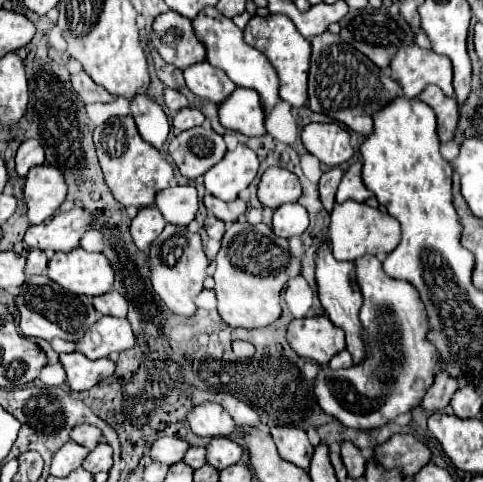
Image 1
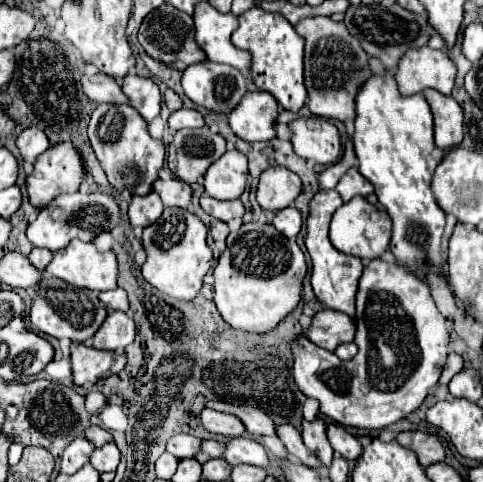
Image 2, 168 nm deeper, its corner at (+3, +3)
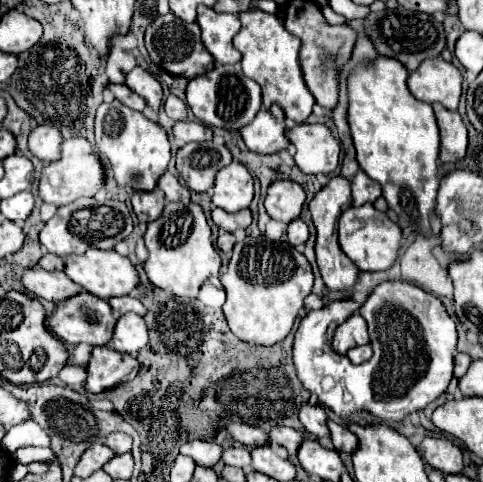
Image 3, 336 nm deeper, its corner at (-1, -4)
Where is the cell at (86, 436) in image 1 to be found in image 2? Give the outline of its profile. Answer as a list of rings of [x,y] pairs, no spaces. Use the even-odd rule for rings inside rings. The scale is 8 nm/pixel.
[[[92,425],[84,435],[86,435],[86,439],[92,441],[96,447],[102,447],[102,445],[106,445],[106,443],[112,441],[110,431],[106,431],[106,429],[102,429],[102,427],[94,427],[94,425]]]

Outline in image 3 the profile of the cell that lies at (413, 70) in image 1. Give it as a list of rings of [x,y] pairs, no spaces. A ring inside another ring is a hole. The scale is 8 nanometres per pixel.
[[[428,58],[408,76],[408,88],[416,100],[440,102],[444,108],[456,110],[462,92],[462,74],[452,64],[438,58]]]

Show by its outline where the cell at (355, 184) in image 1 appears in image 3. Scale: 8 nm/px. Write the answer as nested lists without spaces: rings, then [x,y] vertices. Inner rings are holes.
[[[362,170],[350,180],[350,188],[352,188],[352,206],[362,206],[366,202],[374,202],[382,194],[380,184],[376,184],[376,180],[368,178]]]

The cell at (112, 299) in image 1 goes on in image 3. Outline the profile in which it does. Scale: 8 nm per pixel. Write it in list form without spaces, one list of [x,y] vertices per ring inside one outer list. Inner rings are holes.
[[[128,294],[128,296],[120,296],[120,298],[110,298],[108,304],[112,306],[112,310],[120,316],[120,314],[126,314],[126,312],[134,312],[138,316],[144,316],[146,308],[140,304],[140,300],[136,300],[136,296]]]

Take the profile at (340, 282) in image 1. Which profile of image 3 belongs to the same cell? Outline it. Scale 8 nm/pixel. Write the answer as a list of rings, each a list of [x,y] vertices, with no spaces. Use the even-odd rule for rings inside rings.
[[[334,176],[328,186],[324,186],[310,202],[310,212],[312,212],[312,222],[316,226],[316,262],[322,274],[322,280],[326,284],[328,290],[332,292],[344,292],[348,294],[356,282],[358,282],[358,266],[342,252],[342,248],[338,246],[338,216],[352,206],[352,198],[350,198],[350,182],[344,180],[342,176]]]

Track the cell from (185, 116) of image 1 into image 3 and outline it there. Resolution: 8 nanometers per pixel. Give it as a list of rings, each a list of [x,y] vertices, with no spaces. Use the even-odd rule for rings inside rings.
[[[176,122],[172,128],[174,136],[182,142],[204,142],[204,140],[212,140],[212,128],[202,124],[202,122]]]

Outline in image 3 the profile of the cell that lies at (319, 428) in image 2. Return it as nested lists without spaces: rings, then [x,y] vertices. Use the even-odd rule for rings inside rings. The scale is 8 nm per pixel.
[[[302,404],[298,418],[300,418],[304,430],[306,430],[308,434],[312,434],[316,440],[324,440],[324,438],[330,436],[328,426],[326,426],[326,422],[328,422],[326,410],[324,410],[322,406],[318,406],[318,404],[316,404],[316,406]]]

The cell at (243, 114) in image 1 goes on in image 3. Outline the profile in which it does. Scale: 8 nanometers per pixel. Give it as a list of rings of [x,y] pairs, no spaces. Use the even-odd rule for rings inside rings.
[[[276,104],[262,108],[250,124],[240,128],[240,134],[244,144],[258,154],[274,154],[290,144],[284,128],[284,112]]]

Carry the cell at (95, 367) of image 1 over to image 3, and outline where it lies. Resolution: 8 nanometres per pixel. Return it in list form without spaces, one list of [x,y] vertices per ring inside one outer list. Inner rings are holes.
[[[96,346],[92,350],[90,362],[86,366],[86,390],[92,394],[100,394],[104,390],[114,388],[116,384],[128,382],[138,374],[138,360],[130,354],[114,352],[108,346]]]

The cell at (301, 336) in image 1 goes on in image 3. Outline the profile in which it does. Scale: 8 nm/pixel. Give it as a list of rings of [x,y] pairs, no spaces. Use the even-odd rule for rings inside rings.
[[[354,312],[348,320],[344,320],[336,328],[334,340],[332,340],[332,350],[338,354],[346,354],[350,348],[362,346],[362,344],[368,344],[366,320],[358,312]]]

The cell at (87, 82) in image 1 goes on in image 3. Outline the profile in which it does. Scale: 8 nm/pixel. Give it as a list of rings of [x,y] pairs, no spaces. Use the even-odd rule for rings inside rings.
[[[108,84],[106,88],[108,88],[108,90],[114,94],[114,98],[120,100],[124,106],[128,106],[128,108],[132,108],[132,110],[140,110],[140,112],[146,108],[144,98],[136,96],[126,84]]]

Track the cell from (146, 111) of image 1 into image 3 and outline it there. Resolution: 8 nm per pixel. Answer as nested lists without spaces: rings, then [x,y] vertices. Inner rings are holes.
[[[136,66],[132,72],[126,74],[126,86],[140,94],[152,110],[158,110],[162,104],[162,86],[160,82],[144,68]]]

